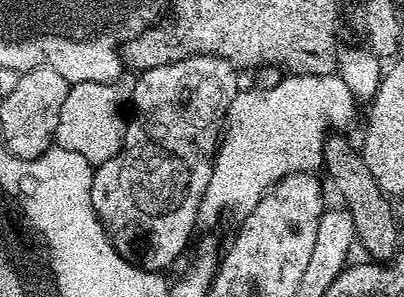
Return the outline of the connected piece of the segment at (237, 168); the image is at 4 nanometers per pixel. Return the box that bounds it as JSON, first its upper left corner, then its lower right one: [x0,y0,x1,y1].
[199,73,357,219]

